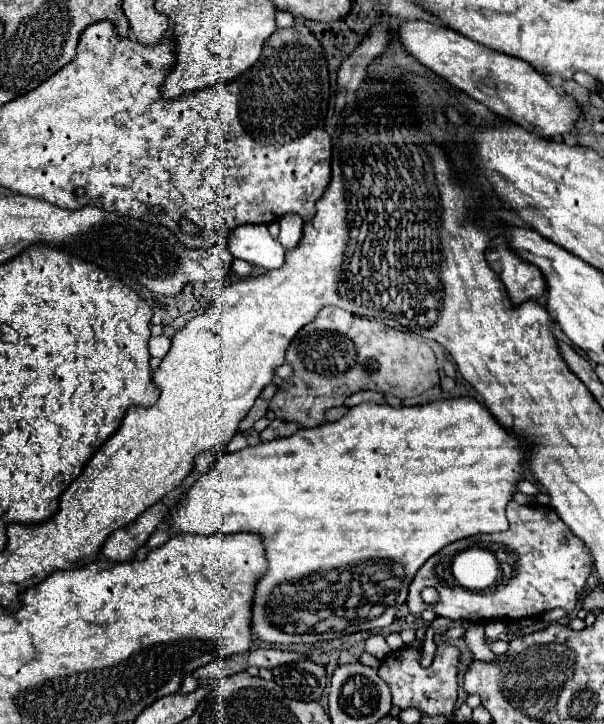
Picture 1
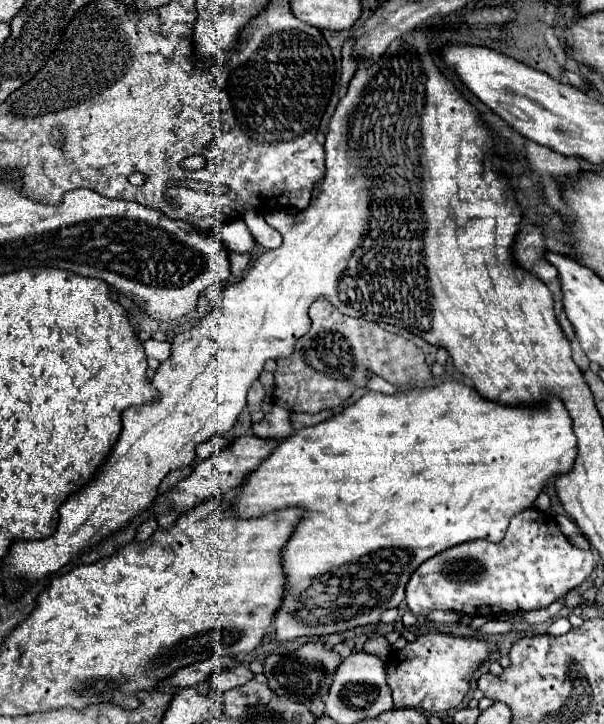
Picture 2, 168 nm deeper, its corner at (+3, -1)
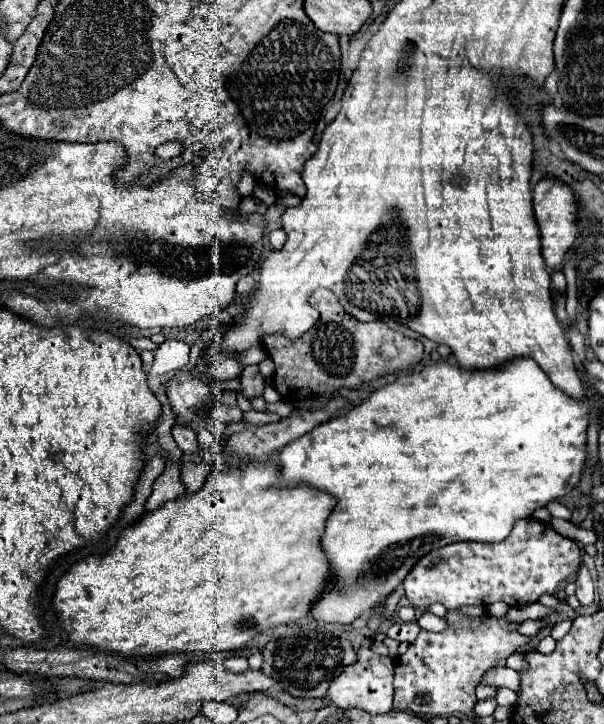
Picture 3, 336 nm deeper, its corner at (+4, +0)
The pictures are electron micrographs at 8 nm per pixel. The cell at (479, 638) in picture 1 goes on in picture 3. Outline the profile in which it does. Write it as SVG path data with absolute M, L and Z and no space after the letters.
M502 667L502 669L492 669L486 673L484 685L496 685L496 687L508 687L512 691L520 689L520 675L514 669Z

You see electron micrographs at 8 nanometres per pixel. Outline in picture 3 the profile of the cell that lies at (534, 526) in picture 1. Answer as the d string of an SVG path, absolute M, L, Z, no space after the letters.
M528 517L528 519L520 519L514 525L512 533L498 545L462 541L462 543L450 543L448 547L430 551L428 555L424 555L424 559L420 559L420 563L416 563L416 567L412 567L408 579L404 579L404 591L410 605L422 611L426 611L432 603L442 603L446 609L456 609L464 605L488 607L494 601L504 601L510 607L516 605L522 607L522 605L536 603L538 597L544 593L556 593L560 583L578 571L580 563L582 563L582 553L572 539L558 535L548 523Z

